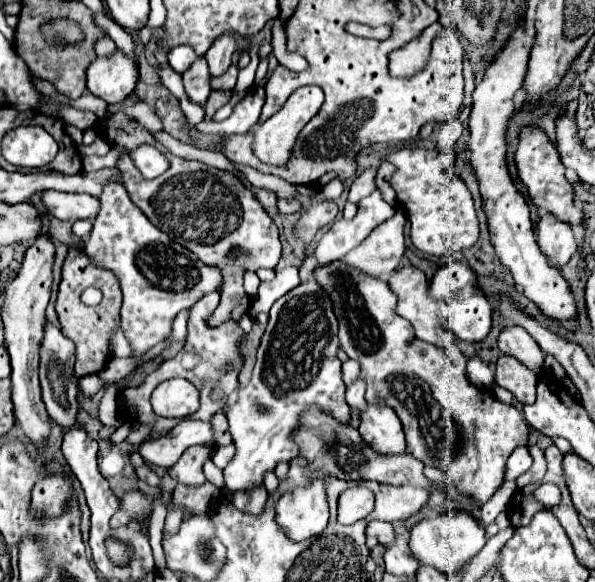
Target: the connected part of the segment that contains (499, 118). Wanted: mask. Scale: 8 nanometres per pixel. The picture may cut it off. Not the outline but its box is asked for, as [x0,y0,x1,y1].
[469,19,579,331]

